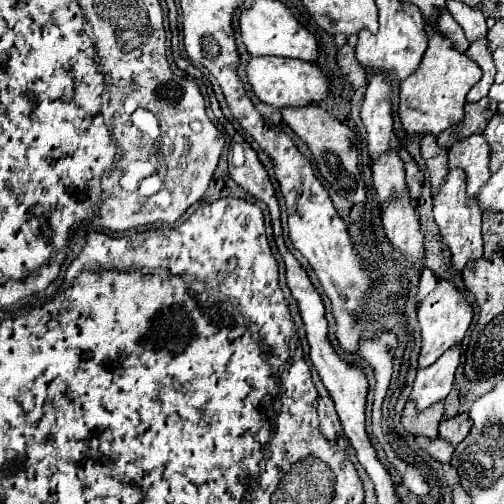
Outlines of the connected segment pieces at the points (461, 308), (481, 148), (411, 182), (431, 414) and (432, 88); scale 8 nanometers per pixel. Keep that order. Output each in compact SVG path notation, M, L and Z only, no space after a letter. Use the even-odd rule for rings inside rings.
M446 280L438 282L438 286L418 306L418 324L422 336L418 368L426 368L434 364L446 350L460 344L470 322L472 322L472 306L466 302L466 298L458 292L458 288L452 282Z
M474 134L464 142L460 140L448 150L448 170L454 170L454 168L464 170L464 174L466 174L466 194L468 194L468 198L472 198L480 190L480 186L486 184L488 176L492 176L490 170L488 170L488 144L486 144L482 134Z
M400 150L398 154L400 154L402 162L404 162L404 172L406 172L406 184L408 184L410 200L416 202L418 196L420 196L420 188L422 188L424 176L422 176L422 172L420 172L418 166L416 166L416 162L412 160L412 156L410 156L406 150Z
M406 402L404 412L402 412L402 426L412 436L426 436L430 440L436 440L442 412L444 412L444 402L432 404L424 412L416 412L414 404Z
M426 26L426 32L428 50L424 52L424 60L420 68L400 84L398 116L408 134L438 136L440 132L462 120L466 92L480 80L482 72L470 58L466 58L466 54L454 50L450 40L446 40L436 28Z

